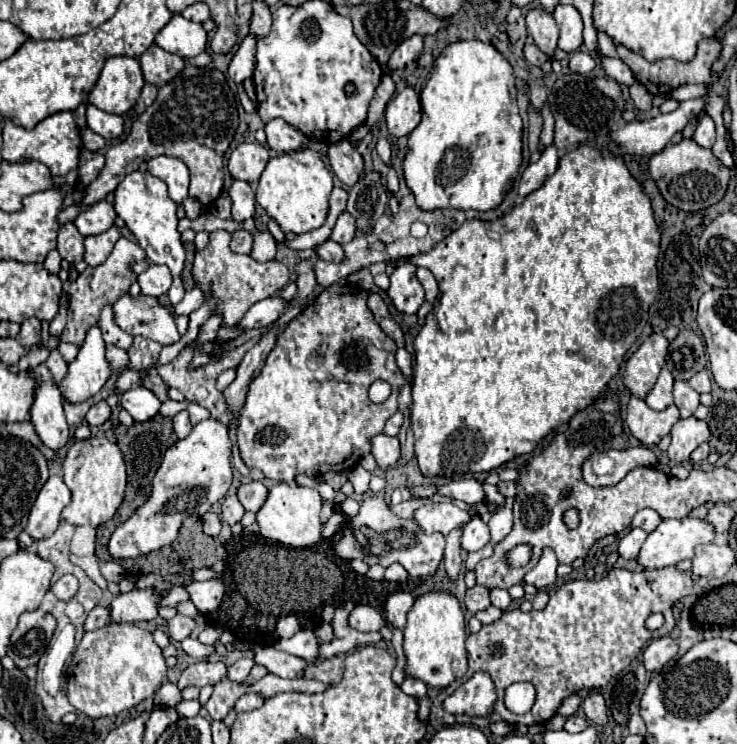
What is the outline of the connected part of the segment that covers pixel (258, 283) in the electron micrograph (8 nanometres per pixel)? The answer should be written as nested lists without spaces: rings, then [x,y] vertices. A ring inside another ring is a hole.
[[[227,231],[209,233],[207,247],[195,253],[195,263],[193,263],[193,277],[201,285],[205,295],[215,293],[219,299],[217,313],[223,315],[223,327],[237,325],[253,303],[277,295],[277,291],[283,289],[289,281],[289,269],[283,263],[279,261],[257,263],[249,255],[231,253],[229,241],[231,241],[231,233]]]

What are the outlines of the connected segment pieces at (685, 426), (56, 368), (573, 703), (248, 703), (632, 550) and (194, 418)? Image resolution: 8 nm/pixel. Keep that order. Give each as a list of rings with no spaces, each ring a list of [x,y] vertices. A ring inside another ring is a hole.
[[[695,417],[679,419],[671,429],[671,445],[667,455],[673,463],[685,463],[689,461],[689,455],[705,441],[709,441],[709,427],[705,421]]]
[[[53,349],[49,353],[49,359],[45,361],[45,365],[49,367],[55,381],[61,381],[65,377],[65,373],[67,373],[67,363],[65,363],[65,359],[61,357],[61,353],[57,349]]]
[[[573,693],[571,697],[567,697],[565,701],[563,701],[563,705],[559,707],[559,713],[561,715],[565,715],[565,717],[571,717],[571,715],[575,715],[577,713],[577,709],[581,707],[581,697],[577,695],[577,693]]]
[[[249,691],[249,693],[245,693],[245,695],[235,703],[235,709],[237,709],[237,713],[241,713],[241,711],[251,711],[251,709],[261,707],[263,703],[265,703],[265,697],[263,697],[263,695],[257,695],[255,691]]]
[[[631,529],[621,541],[619,541],[619,555],[623,559],[635,559],[641,551],[641,545],[647,539],[647,531],[643,529]]]
[[[189,403],[187,411],[189,411],[189,417],[191,417],[191,425],[197,425],[199,421],[203,421],[203,419],[209,417],[209,411],[205,407],[197,405],[197,403]]]

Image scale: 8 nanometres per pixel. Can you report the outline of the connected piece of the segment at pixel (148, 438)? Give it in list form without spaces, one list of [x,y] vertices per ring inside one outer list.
[[[155,415],[153,419],[143,421],[143,423],[135,423],[133,427],[125,427],[125,425],[119,423],[115,427],[115,439],[117,439],[117,445],[123,453],[125,465],[127,465],[127,491],[125,491],[125,499],[123,499],[121,507],[117,509],[115,517],[109,523],[97,527],[97,557],[99,557],[99,561],[109,561],[109,553],[107,553],[107,547],[105,547],[107,541],[109,541],[109,535],[113,533],[113,529],[119,523],[127,521],[129,515],[133,515],[133,511],[137,511],[137,507],[141,507],[141,503],[145,503],[145,499],[149,497],[149,483],[153,481],[153,475],[157,473],[157,467],[161,463],[161,455],[167,451],[167,447],[177,443],[171,419],[161,417],[161,415]]]

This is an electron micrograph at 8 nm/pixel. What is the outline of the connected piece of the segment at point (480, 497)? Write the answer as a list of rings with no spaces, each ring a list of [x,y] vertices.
[[[461,479],[461,481],[451,481],[443,487],[439,487],[439,493],[449,497],[449,499],[455,499],[455,501],[461,501],[461,503],[467,503],[467,505],[473,505],[473,503],[483,503],[485,501],[485,489],[483,489],[483,483],[479,483],[477,479]]]

